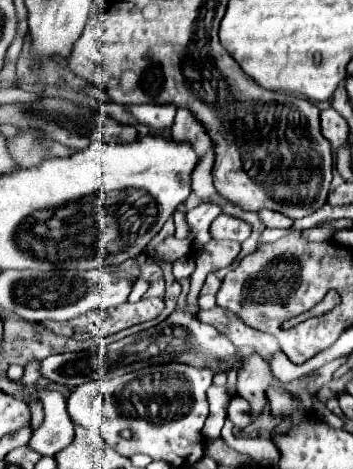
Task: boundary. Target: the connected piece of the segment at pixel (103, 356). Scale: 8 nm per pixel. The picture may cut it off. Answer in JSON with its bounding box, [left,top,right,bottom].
[39,239,243,387]

